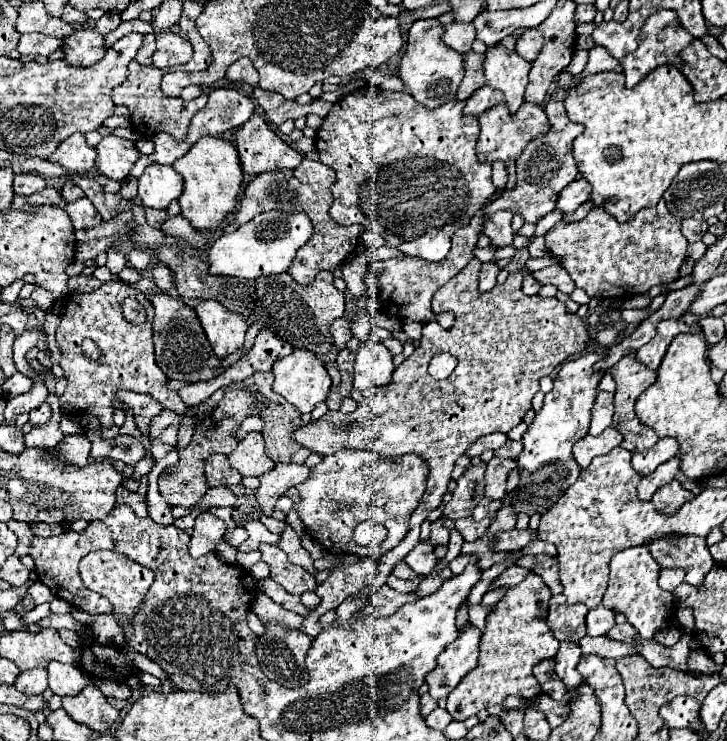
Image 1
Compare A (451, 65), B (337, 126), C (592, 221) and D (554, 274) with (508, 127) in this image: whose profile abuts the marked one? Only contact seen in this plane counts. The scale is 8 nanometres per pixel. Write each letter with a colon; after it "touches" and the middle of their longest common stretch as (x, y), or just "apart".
A: apart
B: touches (475, 144)
C: apart
D: apart

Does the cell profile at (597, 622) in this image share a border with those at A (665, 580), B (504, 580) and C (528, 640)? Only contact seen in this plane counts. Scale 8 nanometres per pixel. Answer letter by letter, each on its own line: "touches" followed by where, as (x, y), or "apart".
A: apart
B: apart
C: apart

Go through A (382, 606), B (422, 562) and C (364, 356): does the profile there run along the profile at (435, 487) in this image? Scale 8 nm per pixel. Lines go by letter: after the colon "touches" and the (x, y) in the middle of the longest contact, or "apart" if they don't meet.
A: touches (377, 589)
B: touches (409, 550)
C: touches (382, 385)

